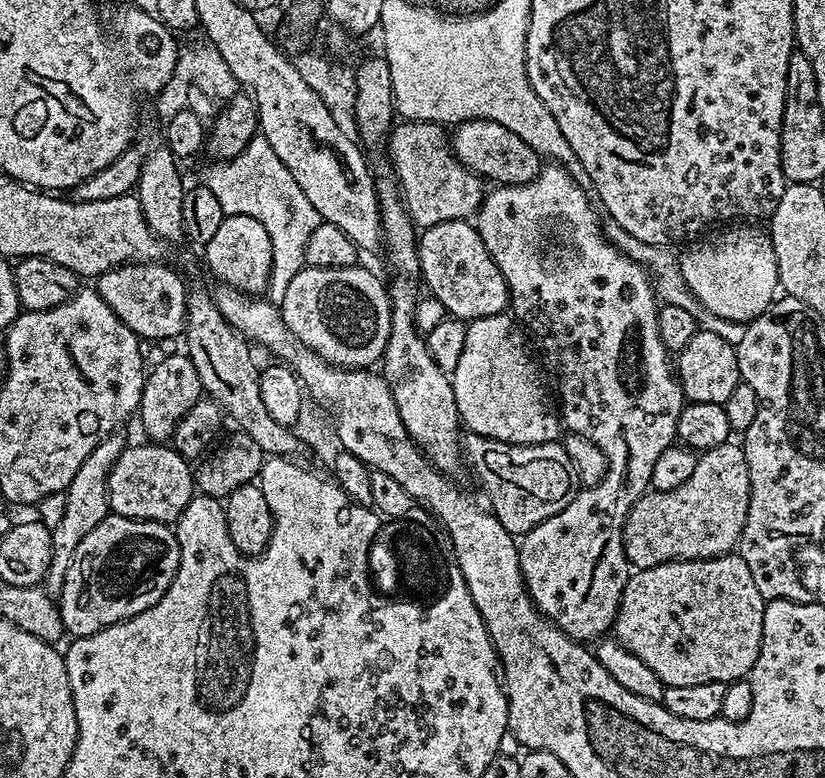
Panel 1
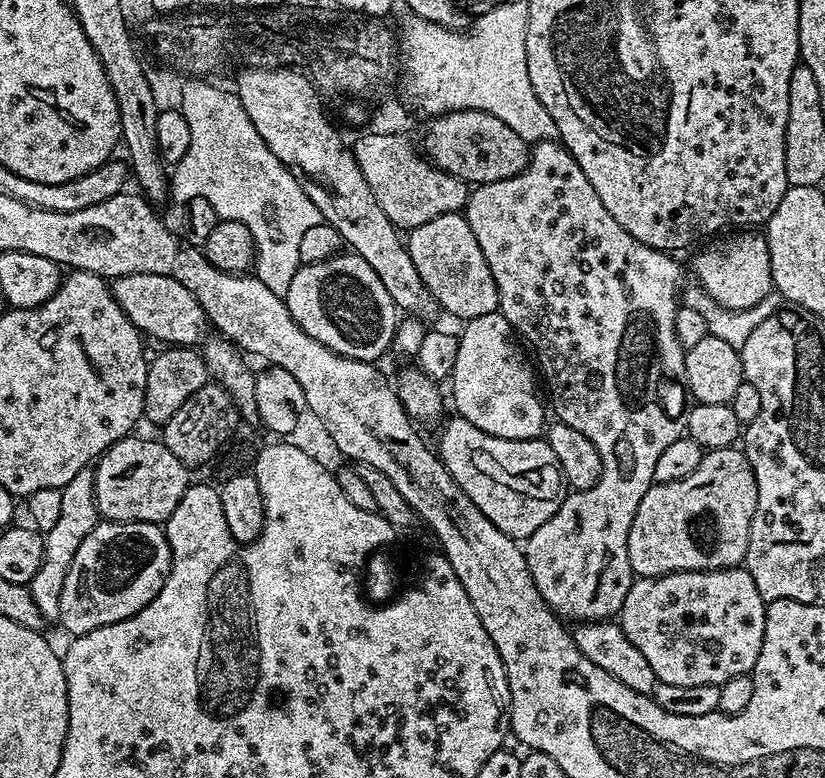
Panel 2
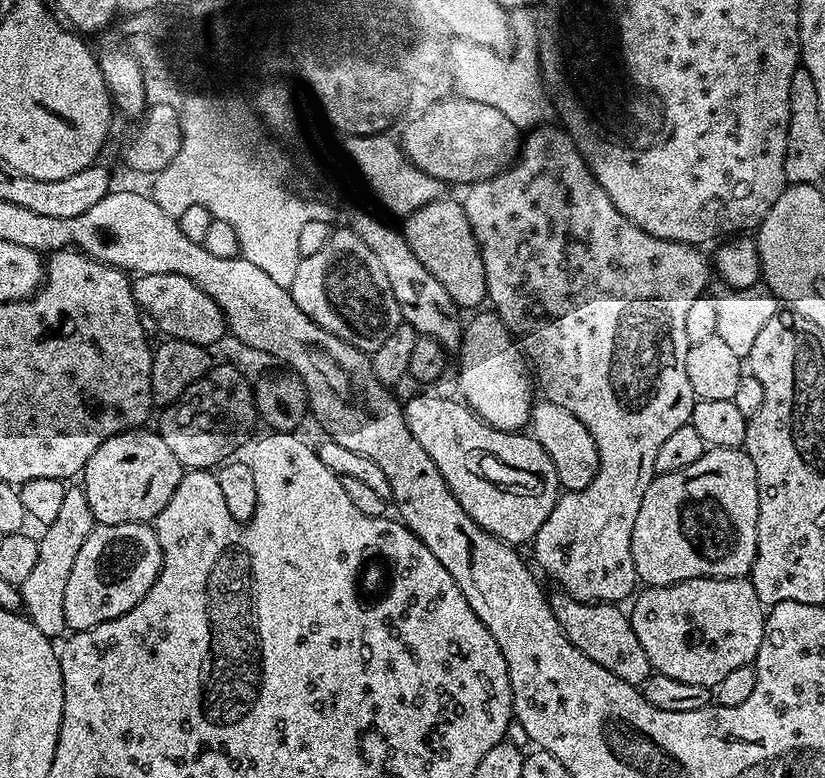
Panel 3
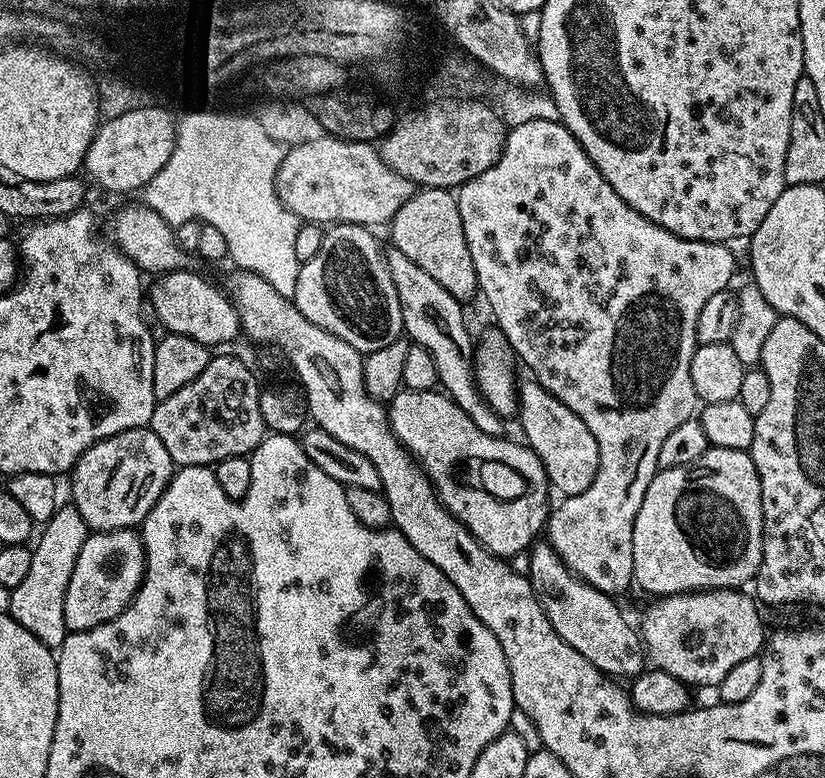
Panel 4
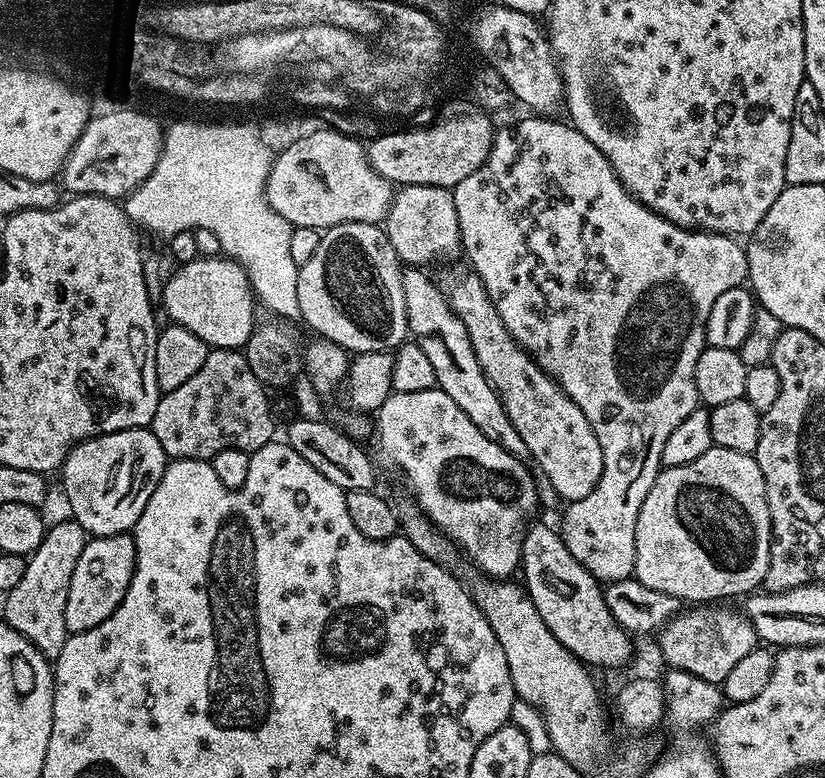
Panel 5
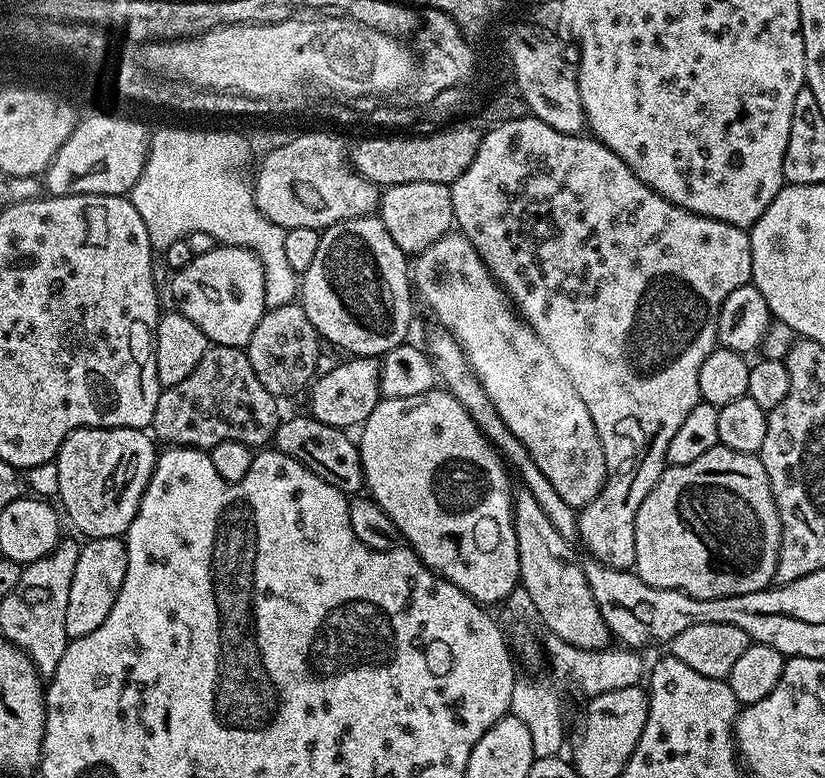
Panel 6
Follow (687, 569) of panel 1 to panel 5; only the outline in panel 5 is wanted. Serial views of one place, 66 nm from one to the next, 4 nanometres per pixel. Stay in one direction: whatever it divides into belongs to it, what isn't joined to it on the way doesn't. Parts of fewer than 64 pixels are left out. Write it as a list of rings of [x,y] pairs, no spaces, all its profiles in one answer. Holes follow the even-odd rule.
[[[692,606],[681,611],[672,619],[669,624],[665,624],[658,633],[660,639],[660,652],[664,655],[664,660],[668,663],[669,669],[677,668],[683,672],[694,674],[698,678],[706,678],[706,682],[717,686],[723,685],[726,674],[730,674],[730,669],[741,658],[746,658],[750,650],[758,647],[758,637],[754,626],[748,621],[743,611],[736,612],[732,606]]]

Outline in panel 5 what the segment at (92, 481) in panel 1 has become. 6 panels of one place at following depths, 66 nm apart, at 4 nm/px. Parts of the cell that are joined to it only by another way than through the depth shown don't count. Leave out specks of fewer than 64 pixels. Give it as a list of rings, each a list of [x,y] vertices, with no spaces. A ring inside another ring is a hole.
[[[71,518],[60,520],[45,531],[42,542],[27,557],[26,574],[22,582],[3,597],[2,619],[18,634],[28,639],[41,654],[54,658],[70,635],[66,626],[66,594],[70,594],[70,578],[74,578],[74,566],[82,558],[82,550],[89,542],[88,531]]]

